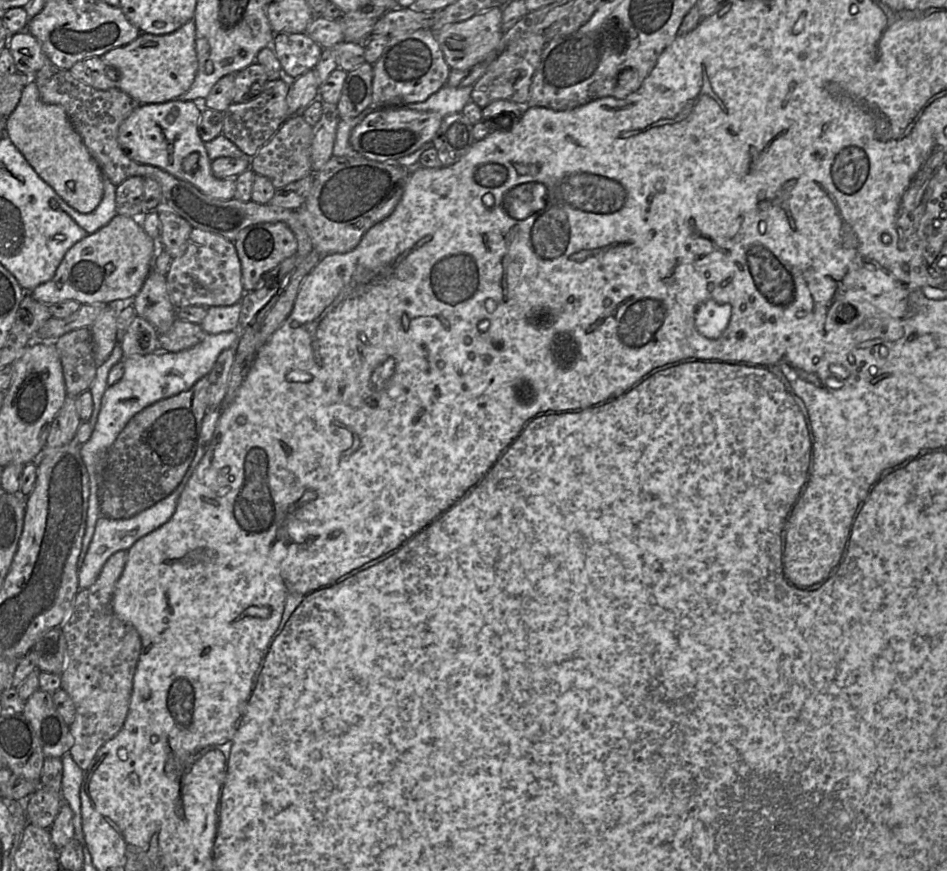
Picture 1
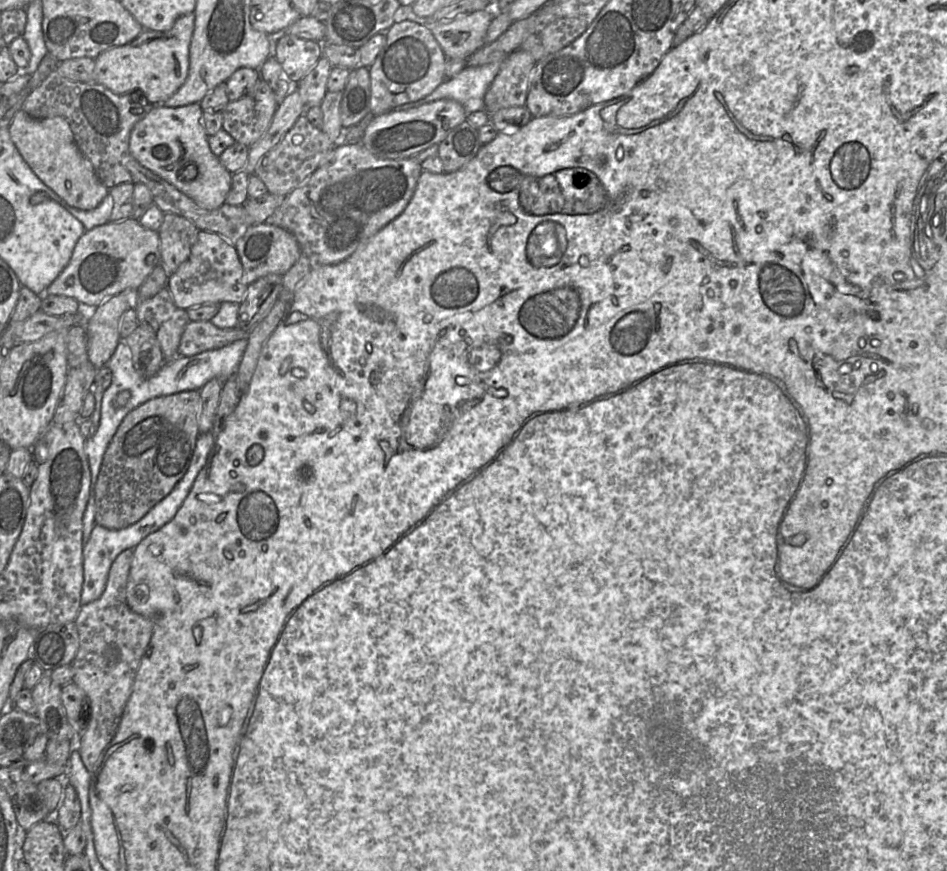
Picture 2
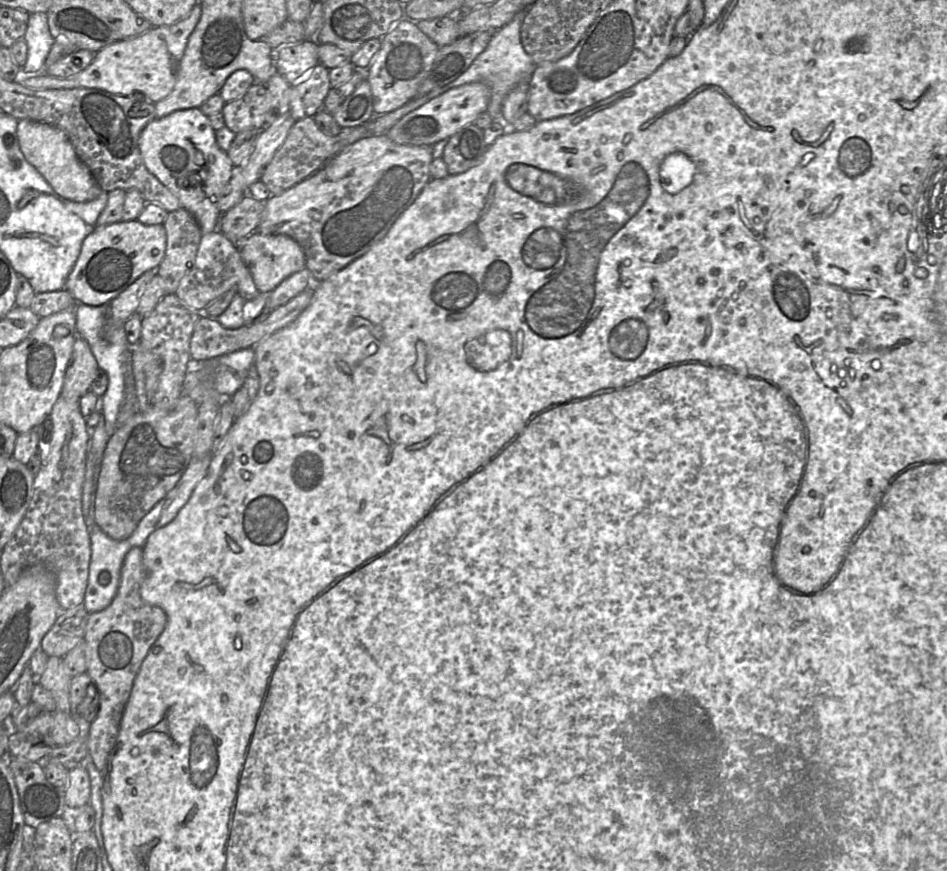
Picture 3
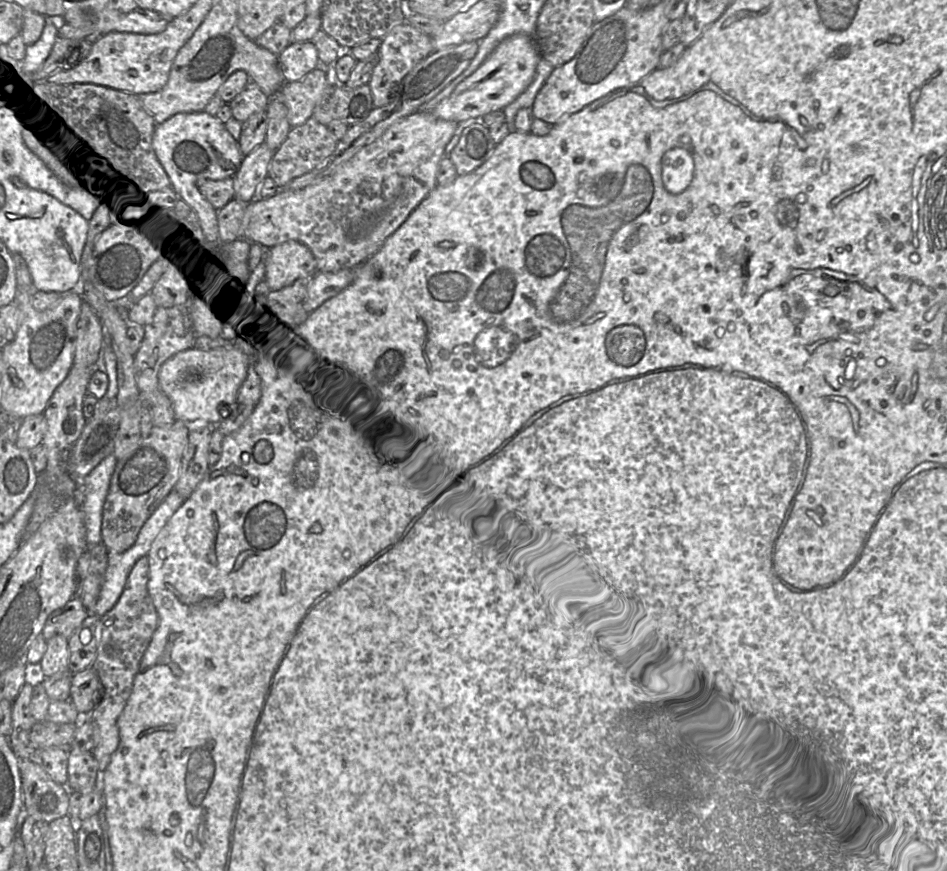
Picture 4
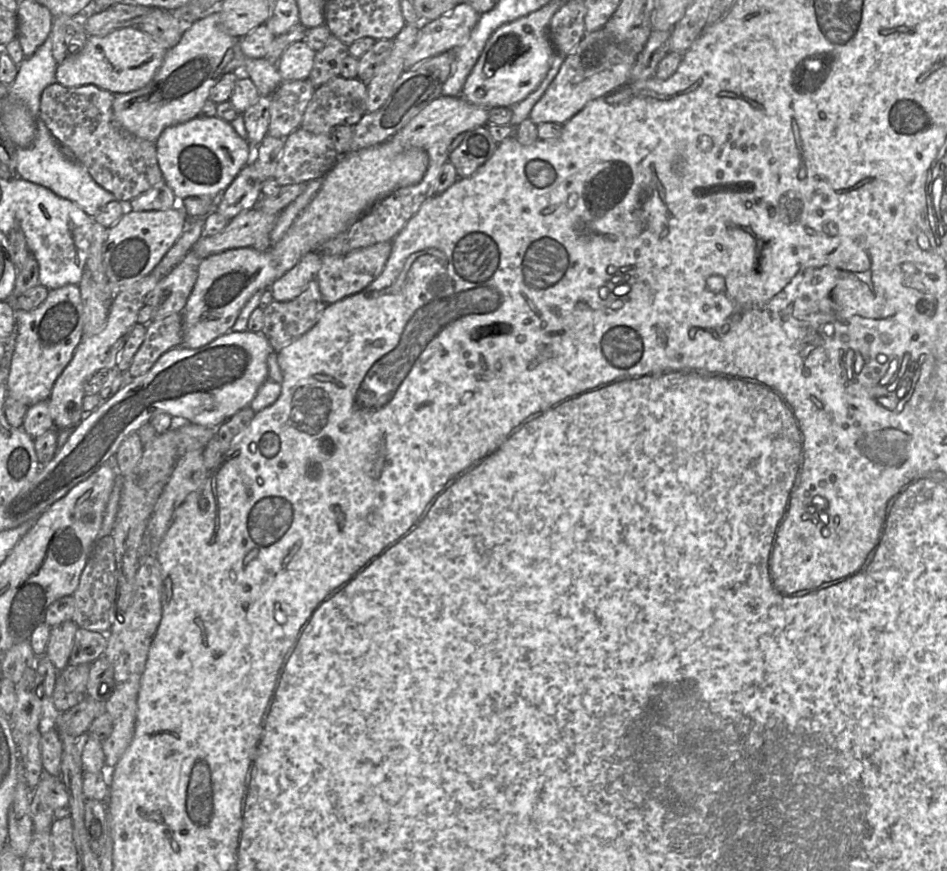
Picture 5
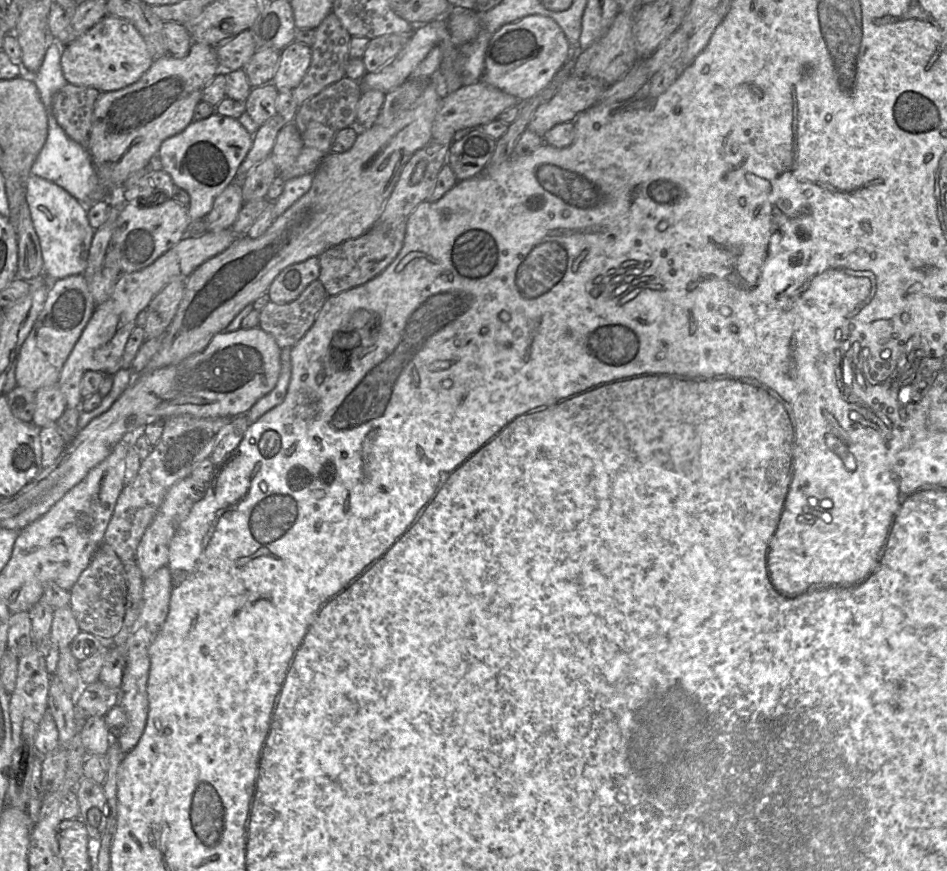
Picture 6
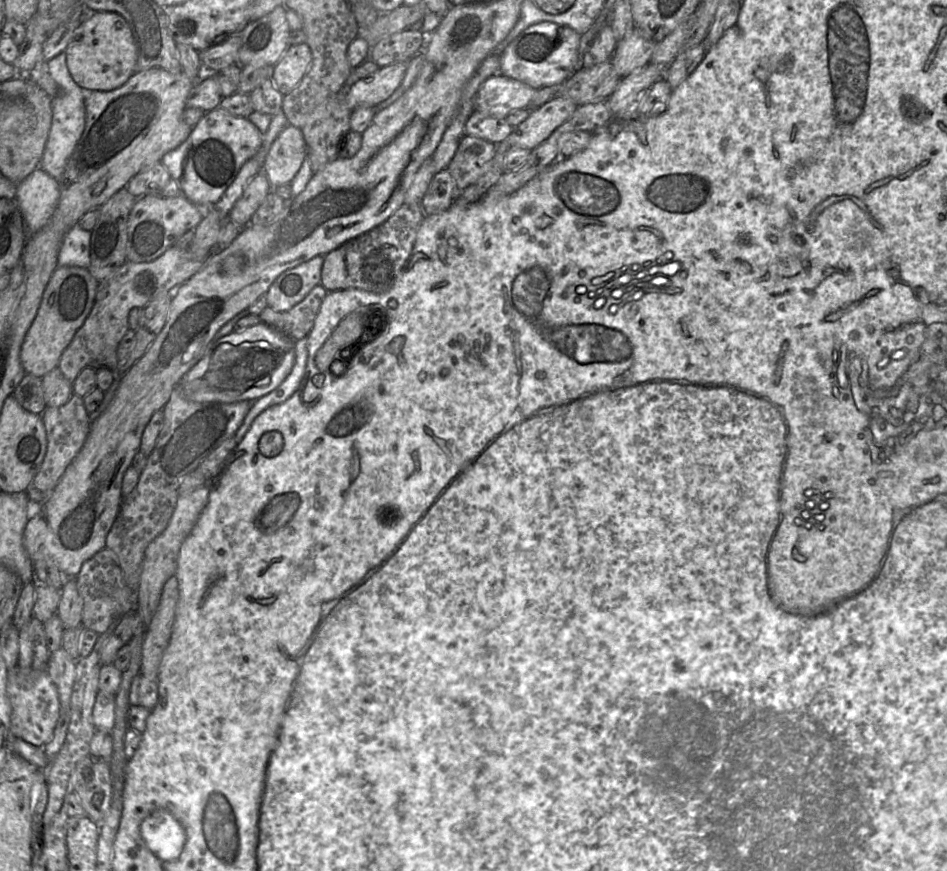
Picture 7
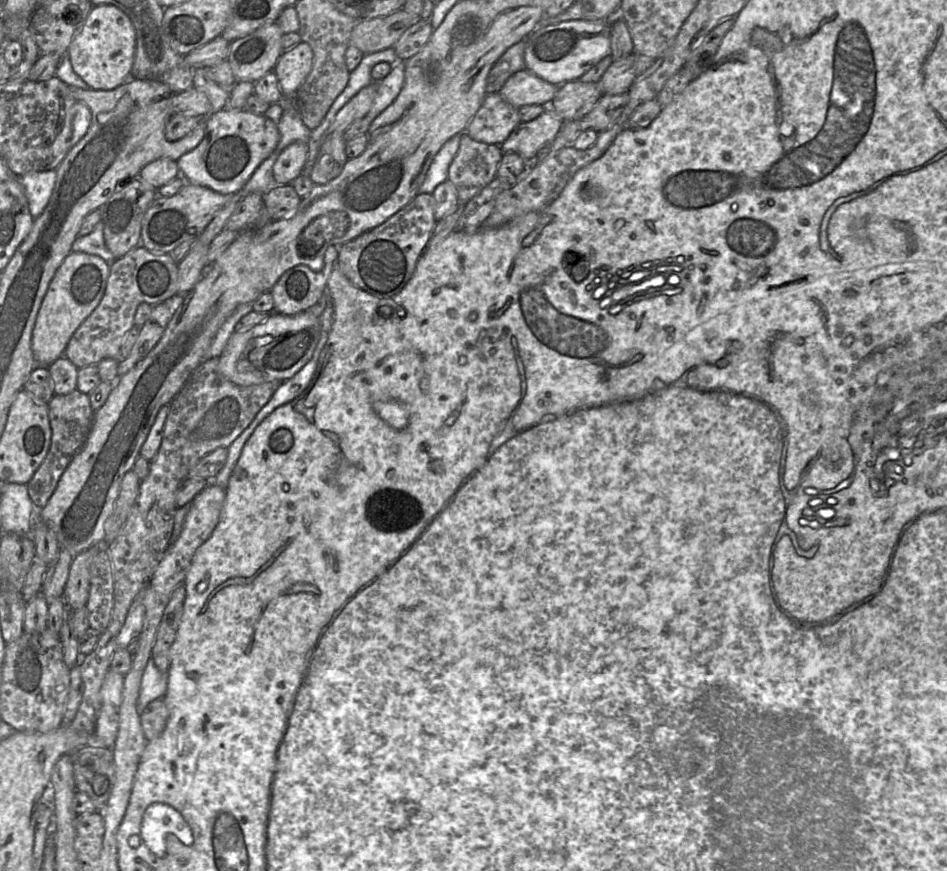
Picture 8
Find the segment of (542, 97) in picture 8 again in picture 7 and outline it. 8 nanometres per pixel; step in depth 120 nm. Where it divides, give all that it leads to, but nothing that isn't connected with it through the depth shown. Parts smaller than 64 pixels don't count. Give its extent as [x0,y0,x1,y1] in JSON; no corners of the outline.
[475,74,537,118]

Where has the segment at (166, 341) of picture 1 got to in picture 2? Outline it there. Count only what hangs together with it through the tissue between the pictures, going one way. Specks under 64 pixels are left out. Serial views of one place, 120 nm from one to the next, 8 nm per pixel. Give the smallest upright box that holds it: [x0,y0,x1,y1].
[178,321,249,357]

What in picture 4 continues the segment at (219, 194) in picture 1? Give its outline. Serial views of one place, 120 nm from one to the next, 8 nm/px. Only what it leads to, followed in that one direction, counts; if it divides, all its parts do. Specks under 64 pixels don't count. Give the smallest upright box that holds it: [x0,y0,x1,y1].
[152,111,244,250]

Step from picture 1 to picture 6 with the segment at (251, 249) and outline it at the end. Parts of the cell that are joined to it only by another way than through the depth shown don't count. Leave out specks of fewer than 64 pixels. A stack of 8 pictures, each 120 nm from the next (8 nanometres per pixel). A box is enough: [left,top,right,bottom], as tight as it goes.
[267,257,320,304]

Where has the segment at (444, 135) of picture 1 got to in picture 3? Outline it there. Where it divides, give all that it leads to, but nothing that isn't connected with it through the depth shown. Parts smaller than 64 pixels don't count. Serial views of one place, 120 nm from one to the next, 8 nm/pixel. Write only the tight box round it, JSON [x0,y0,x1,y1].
[441,124,488,174]

